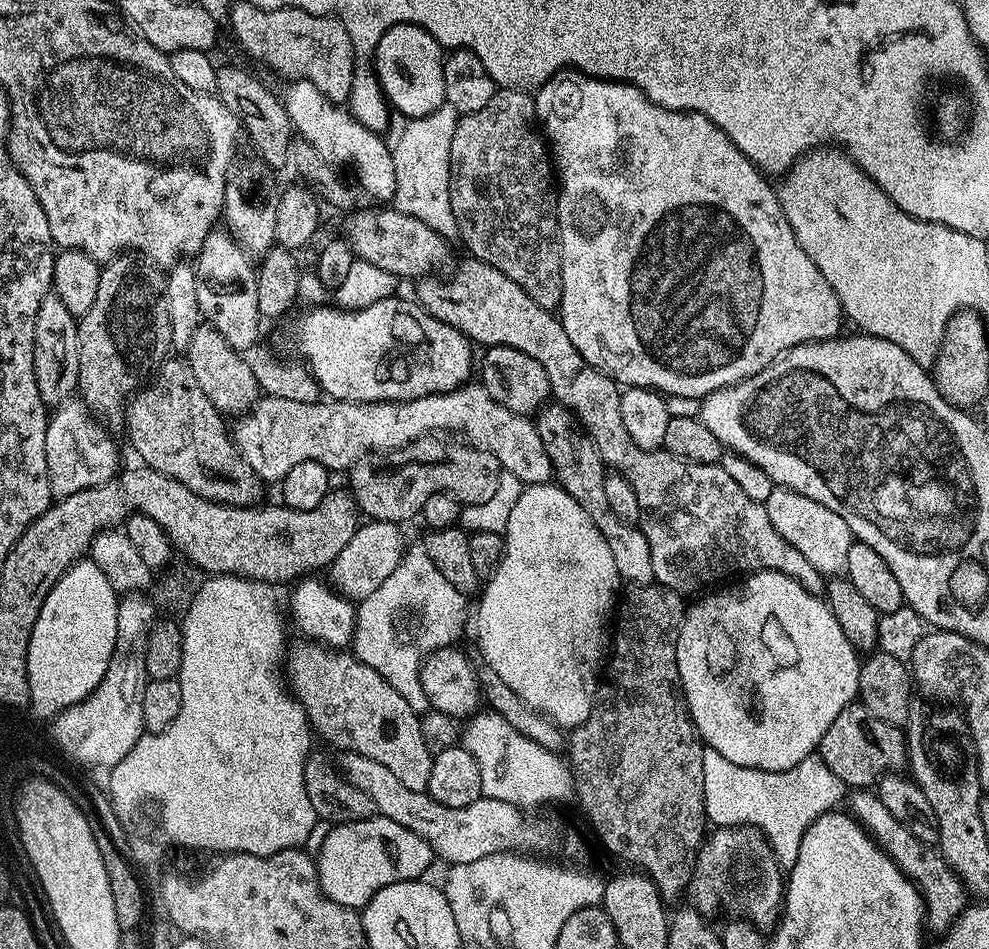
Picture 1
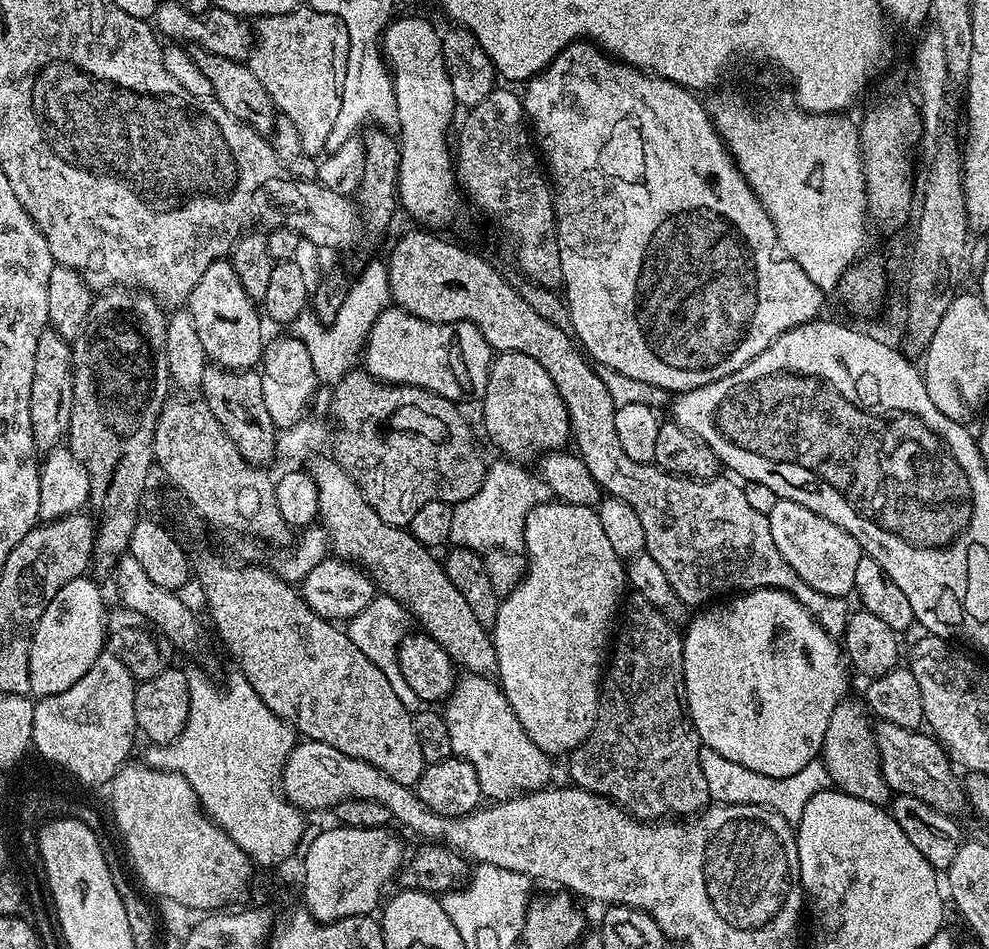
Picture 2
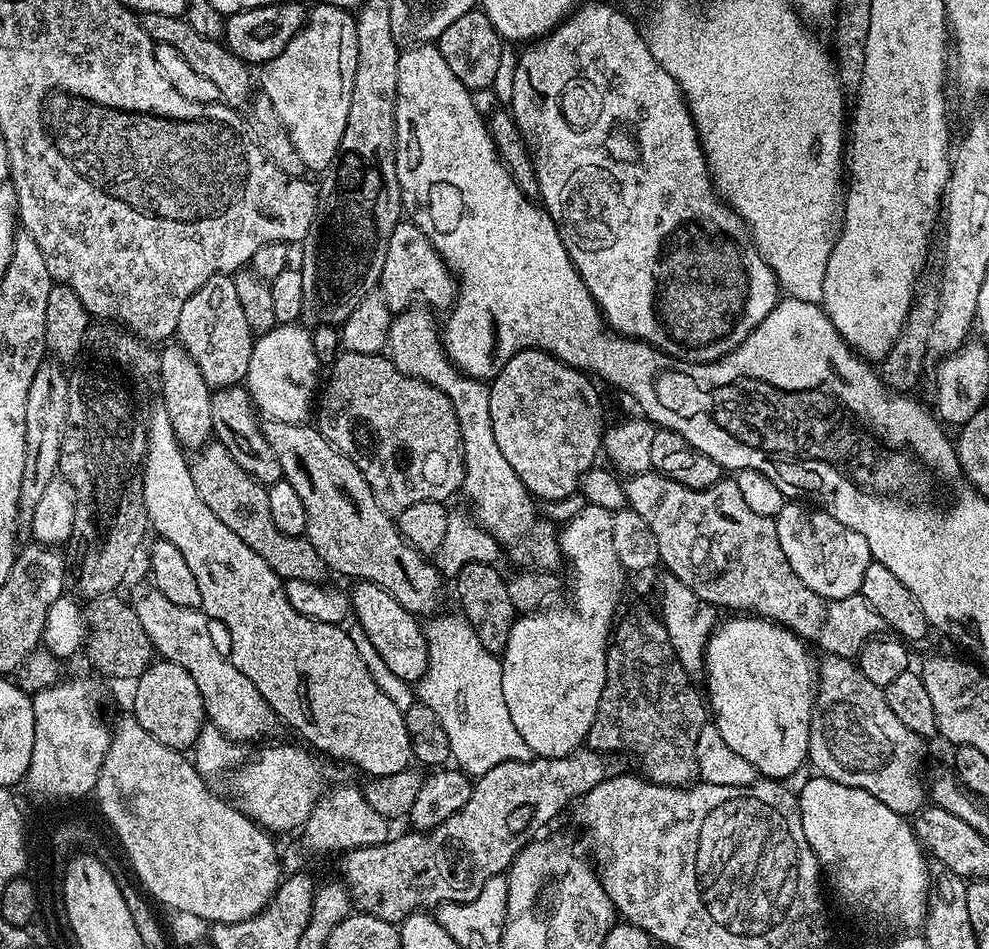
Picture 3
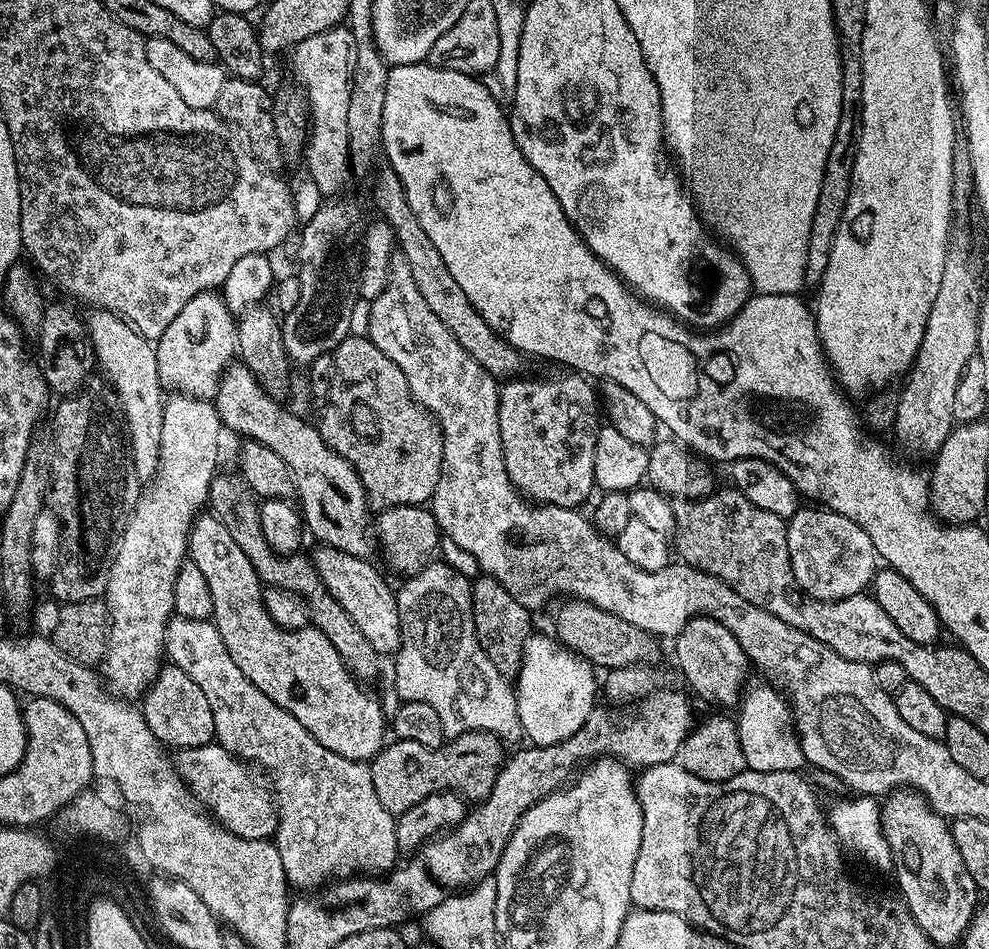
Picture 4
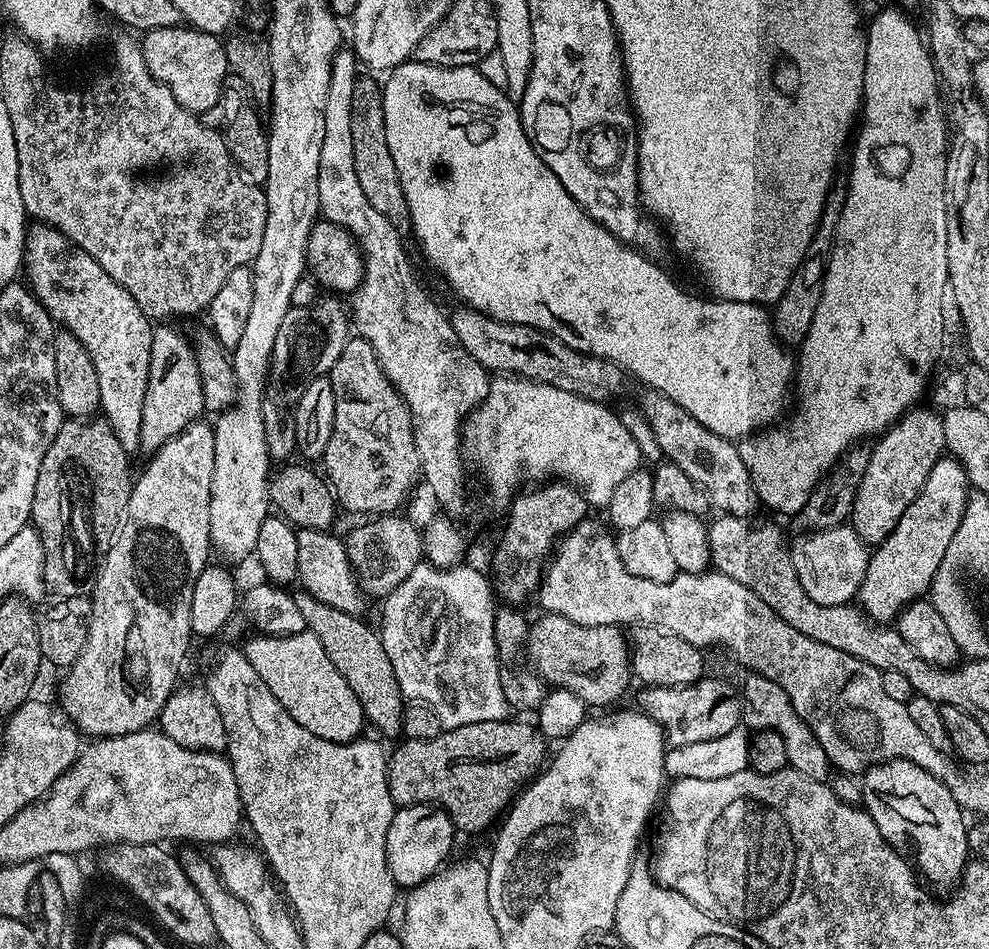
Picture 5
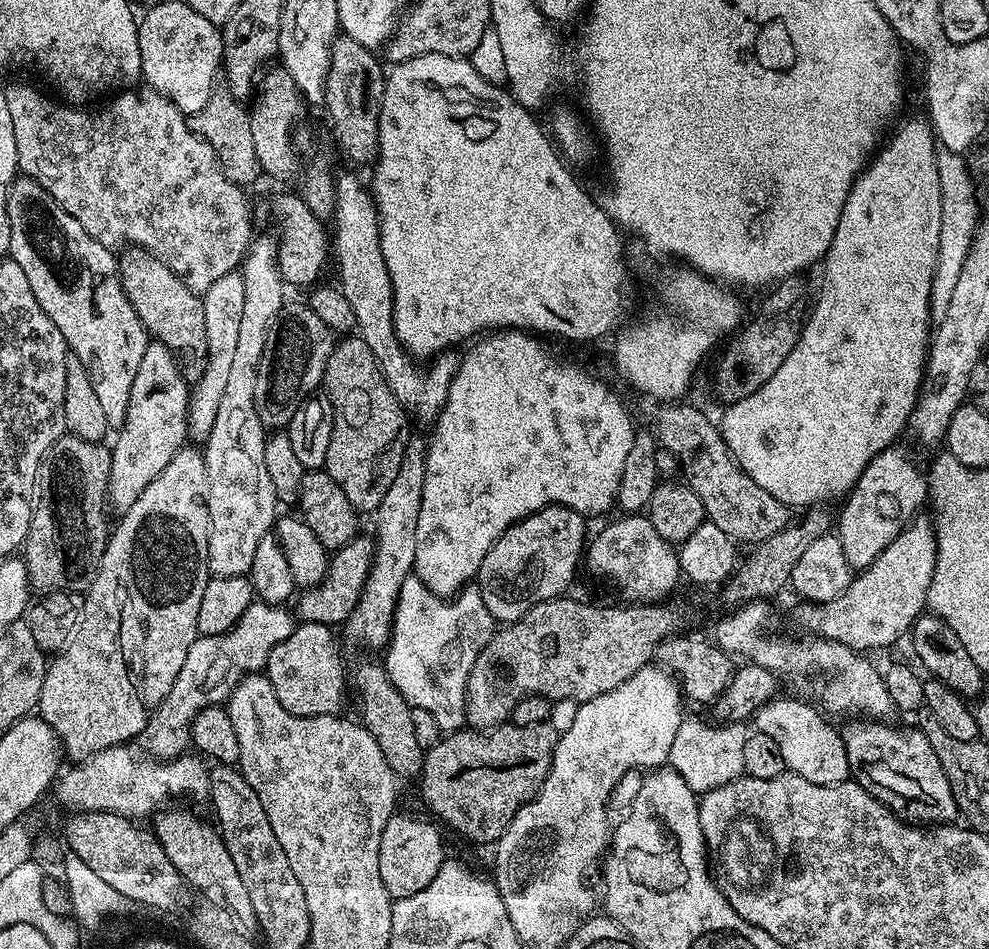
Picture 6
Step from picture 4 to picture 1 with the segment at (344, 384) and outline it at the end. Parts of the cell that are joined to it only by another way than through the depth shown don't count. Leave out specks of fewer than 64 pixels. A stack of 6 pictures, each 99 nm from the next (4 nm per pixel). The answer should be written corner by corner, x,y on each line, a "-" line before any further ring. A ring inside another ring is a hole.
460,442
457,448
452,448
445,454
441,460
428,460
423,464
420,460
408,460
405,464
396,464
393,468
375,468
372,464
361,462
353,464
347,473
347,487
356,500
357,509
364,512
369,521
385,520
391,524
403,525
404,520
417,519
421,515
423,507
426,506
426,500
432,494
446,492
458,500
461,505
476,504
487,502
497,493
499,487
499,476
501,474
500,463
494,454
490,454
484,448
474,448
467,443

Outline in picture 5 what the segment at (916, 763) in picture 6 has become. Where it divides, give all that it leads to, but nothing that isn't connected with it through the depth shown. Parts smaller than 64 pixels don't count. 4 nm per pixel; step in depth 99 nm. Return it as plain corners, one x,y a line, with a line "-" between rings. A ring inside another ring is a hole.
885,760
882,764
873,764
867,772
863,773
862,780
864,780
862,807
870,814
870,818
874,818
882,838
886,838
886,842
897,852
911,857
919,875
925,881
928,879
932,884
955,885
970,858
969,825
964,824
965,813
954,802
954,796
950,794
947,786
938,778
934,778
934,774
922,770
922,766
909,760

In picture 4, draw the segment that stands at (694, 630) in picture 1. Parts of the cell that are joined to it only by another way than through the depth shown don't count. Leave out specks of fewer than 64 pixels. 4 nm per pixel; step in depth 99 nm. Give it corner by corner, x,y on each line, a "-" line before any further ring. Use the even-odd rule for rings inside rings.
771,683
768,684
749,687
738,705
740,716
736,720
736,729
742,742
744,763
753,772
795,772
803,769
806,761
796,734
792,706
779,691
776,693
771,688

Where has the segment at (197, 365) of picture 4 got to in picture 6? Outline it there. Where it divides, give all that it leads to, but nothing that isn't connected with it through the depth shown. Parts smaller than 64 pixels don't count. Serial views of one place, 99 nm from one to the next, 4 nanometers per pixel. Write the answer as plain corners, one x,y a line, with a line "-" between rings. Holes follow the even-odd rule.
152,340
147,346
146,346
146,354
142,354
142,363
138,366
138,374
134,374
134,384
130,386
130,400
128,402
128,405
126,406
126,418
122,422
122,426
120,429
115,433
116,436
116,441
111,441
110,444
110,451
112,453
112,461
110,462
110,478
106,482
106,500
107,503
110,505
111,503
113,504
114,507
117,508
117,513
123,514
126,513
130,510
130,506
134,506
134,502
138,502
138,494
142,494
142,490
146,490
146,486
150,486
150,482
154,482
154,478
158,474
162,474
162,470
166,470
166,462
170,462
170,458
174,458
174,454
179,448
185,447
186,441
189,439
189,434
188,434
188,398
190,395
190,384
189,381
184,381
184,376
185,373
182,371
180,373
180,368
178,365
176,365
176,360
178,361
178,356
177,353
173,352
172,349
168,348
165,346
162,342
158,342
157,340

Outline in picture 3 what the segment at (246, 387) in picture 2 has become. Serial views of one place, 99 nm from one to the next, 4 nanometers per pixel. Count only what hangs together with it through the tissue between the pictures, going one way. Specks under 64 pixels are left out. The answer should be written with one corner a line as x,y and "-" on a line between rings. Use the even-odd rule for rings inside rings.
244,386
217,388
212,394
212,436
215,443
226,446
230,450
230,458
246,470
246,474
254,477
262,485
270,485
282,479
280,463
274,450
266,442
258,419
257,409
253,405
251,394

